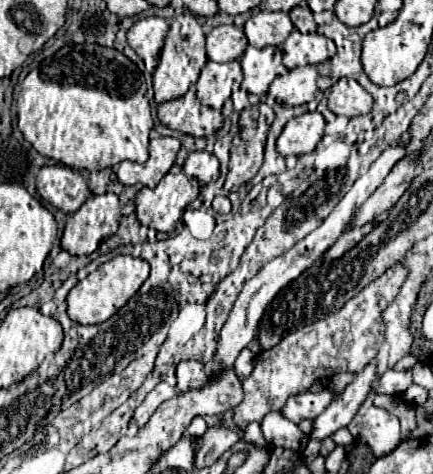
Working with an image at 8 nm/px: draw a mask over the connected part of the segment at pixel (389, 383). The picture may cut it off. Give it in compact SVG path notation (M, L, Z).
M387 370L381 378L379 378L379 386L377 386L377 392L379 394L395 394L395 396L399 396L399 394L403 394L407 388L409 388L409 384L411 384L411 370L401 370L401 372L397 372L397 370Z

